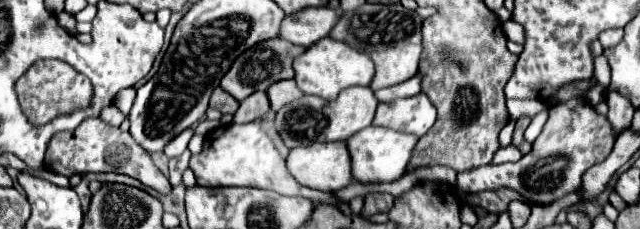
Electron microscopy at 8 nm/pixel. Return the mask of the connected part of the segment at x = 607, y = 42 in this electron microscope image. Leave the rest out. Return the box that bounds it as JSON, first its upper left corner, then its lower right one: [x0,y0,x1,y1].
[600,29,624,48]

